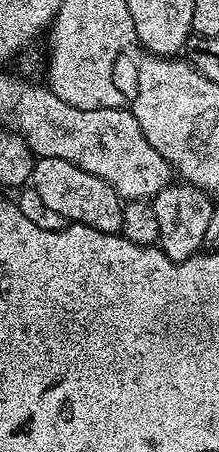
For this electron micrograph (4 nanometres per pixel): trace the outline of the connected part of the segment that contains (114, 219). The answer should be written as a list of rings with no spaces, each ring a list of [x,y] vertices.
[[[38,157],[33,162],[31,188],[39,191],[43,203],[51,207],[51,211],[59,211],[66,222],[75,225],[95,227],[95,231],[115,233],[121,227],[122,198],[99,175],[91,175],[91,171],[83,171],[75,167],[75,163],[67,163],[67,159],[51,159]]]

